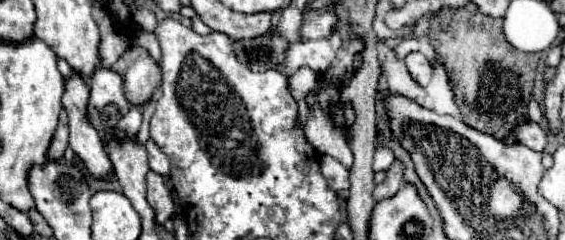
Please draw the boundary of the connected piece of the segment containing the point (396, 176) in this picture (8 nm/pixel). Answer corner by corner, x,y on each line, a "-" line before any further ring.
397,159
397,161
389,167
385,181
375,187
373,197
375,197
377,201
387,199
387,197
393,197
393,195
401,189
401,185
405,183
405,181
403,181
403,173
405,173
405,165
403,165
401,159

